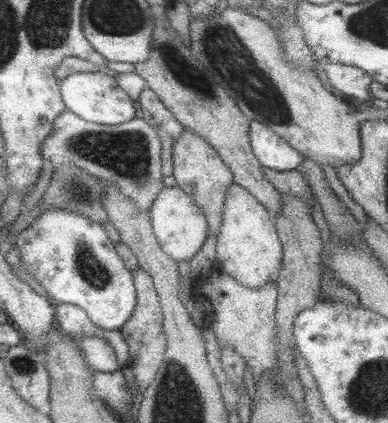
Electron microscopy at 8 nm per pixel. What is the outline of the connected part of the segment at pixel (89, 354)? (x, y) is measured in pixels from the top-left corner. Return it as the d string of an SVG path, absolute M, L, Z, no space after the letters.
M85 336L83 339L78 339L78 342L84 359L93 371L113 372L120 369L115 351L106 339Z

